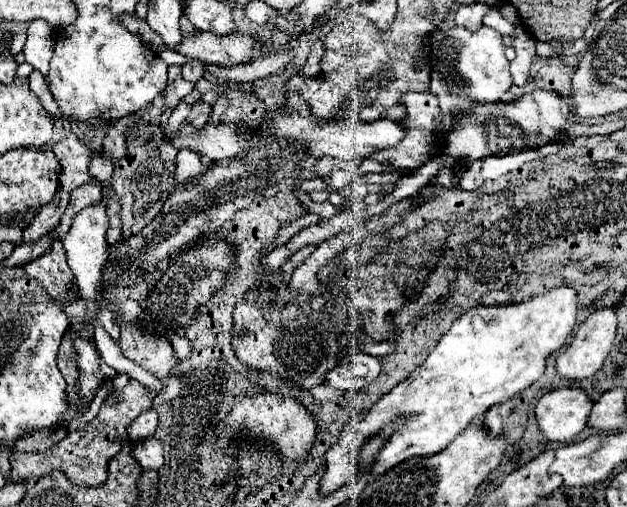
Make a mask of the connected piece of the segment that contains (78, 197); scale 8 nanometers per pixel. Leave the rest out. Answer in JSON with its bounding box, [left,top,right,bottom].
[53,183,101,244]

